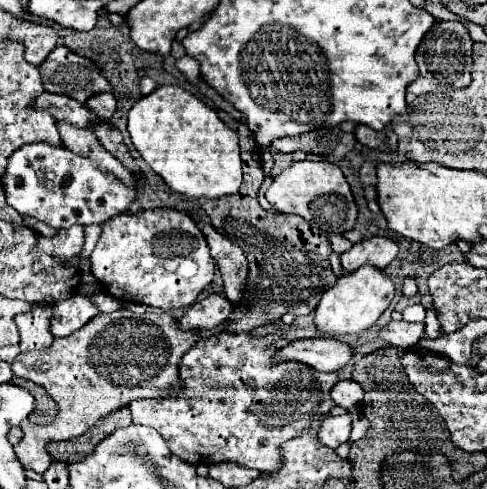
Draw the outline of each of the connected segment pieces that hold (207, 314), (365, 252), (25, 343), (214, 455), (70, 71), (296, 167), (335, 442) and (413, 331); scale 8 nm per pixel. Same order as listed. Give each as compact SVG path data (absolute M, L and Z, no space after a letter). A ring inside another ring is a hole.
M211 293L209 297L193 303L189 311L179 319L181 329L217 329L227 323L233 311L233 303L219 293Z
M371 237L355 243L349 251L341 255L341 265L345 271L355 271L363 263L385 269L397 257L397 243L387 237Z
M35 305L29 313L15 315L15 323L21 335L21 351L41 351L51 347L53 335L51 335L51 307L49 305Z
M283 327L265 337L219 331L211 337L199 339L179 363L179 373L185 385L183 393L175 399L133 401L129 405L133 423L157 429L159 435L167 441L171 453L193 465L231 461L261 473L277 471L281 467L281 445L307 431L307 427L311 427L311 419L323 419L335 407L335 403L331 403L331 387L339 381L337 373L321 373L303 363L271 363L271 359L275 359L279 353L275 343L283 339Z
M57 45L39 71L45 91L67 95L79 103L87 103L97 93L111 91L111 83L107 83L99 67L65 45Z
M297 161L293 163L291 167L283 169L271 183L271 187L267 189L265 193L265 199L281 213L295 213L299 217L303 217L305 221L309 223L315 223L317 227L321 227L321 231L325 231L327 235L331 233L347 233L355 227L355 221L357 221L357 205L355 205L355 199L353 199L353 193L349 189L349 183L345 179L345 175L341 173L339 165L335 163L329 163L329 161ZM335 201L335 209L339 209L341 217L339 221L331 221L327 219L325 225L321 223L321 207L325 207L325 203L331 203Z
M349 413L323 419L319 439L327 447L337 449L341 443L345 443L349 439L349 435L351 435L351 417L349 417Z
M391 321L385 325L385 329L381 331L381 337L399 349L409 349L415 343L419 343L419 339L425 333L425 323L407 323L407 321Z

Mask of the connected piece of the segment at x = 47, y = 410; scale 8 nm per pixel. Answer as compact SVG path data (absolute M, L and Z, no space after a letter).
M13 377L11 383L17 383L19 387L25 387L35 397L35 411L29 417L31 423L35 423L35 425L47 425L47 423L55 421L55 415L57 415L55 401L47 395L47 391L43 387L37 387L35 383L31 383L27 379L21 379L21 377Z

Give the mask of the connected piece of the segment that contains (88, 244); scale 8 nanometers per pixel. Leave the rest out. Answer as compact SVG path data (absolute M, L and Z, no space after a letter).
M103 223L87 225L87 227L85 227L85 247L83 247L83 253L81 253L81 255L87 257L87 255L95 249L95 243L97 243L97 239L99 239L99 235L101 235L101 225L103 225Z

